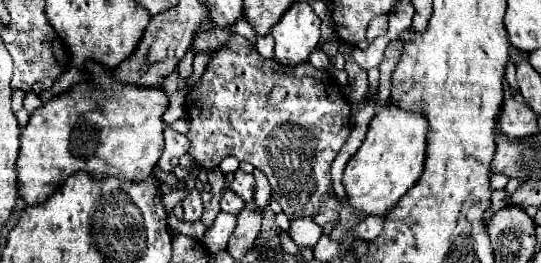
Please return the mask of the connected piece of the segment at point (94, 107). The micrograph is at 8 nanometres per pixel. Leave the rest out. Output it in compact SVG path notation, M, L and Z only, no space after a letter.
M86 60L82 68L86 82L74 84L68 92L58 94L56 98L48 100L44 106L30 114L28 126L24 134L20 134L20 156L18 156L18 192L26 204L44 202L52 190L56 190L64 180L78 172L86 170L94 176L114 176L120 180L144 180L144 176L152 174L158 158L164 150L164 120L162 114L168 108L168 94L162 86L138 86L138 84L124 84L116 80L114 70L98 64L94 60Z

